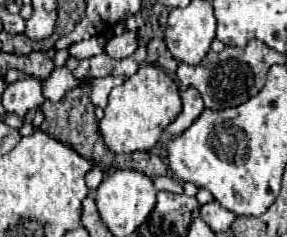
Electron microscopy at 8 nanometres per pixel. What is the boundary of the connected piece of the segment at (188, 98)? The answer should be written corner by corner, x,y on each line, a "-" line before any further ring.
188,88
188,90
184,90
184,92
180,94
180,98
182,98
182,112
180,112
178,118
168,126
168,132
170,132
172,136
178,136
178,134
182,134
186,128
190,128
192,122
194,122
194,120
202,114
202,110
204,110
204,104
202,104
202,98
200,98
198,90

